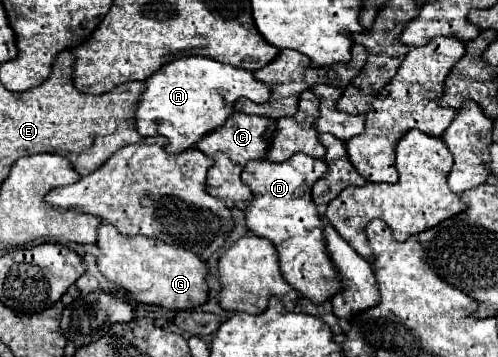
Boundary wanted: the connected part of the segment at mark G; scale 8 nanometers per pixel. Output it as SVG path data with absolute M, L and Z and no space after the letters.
M109 224L99 226L97 248L99 272L117 292L127 294L135 302L155 304L169 310L189 310L207 300L205 262L189 250L169 246L161 240L149 240L145 236L123 236Z

